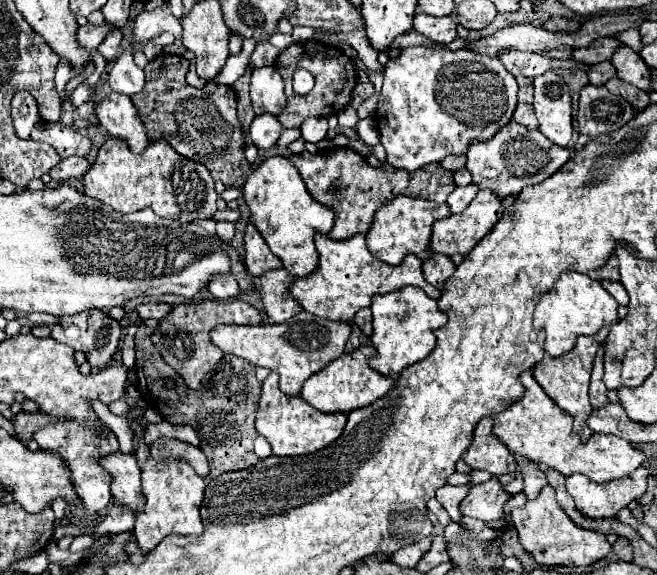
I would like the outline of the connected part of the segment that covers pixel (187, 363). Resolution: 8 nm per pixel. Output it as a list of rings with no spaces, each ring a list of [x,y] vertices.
[[[202,301],[202,303],[188,303],[178,305],[164,317],[152,335],[154,347],[160,351],[166,363],[170,363],[182,377],[190,389],[204,387],[212,373],[216,371],[224,353],[210,341],[208,333],[216,325],[260,325],[260,311],[244,301]]]

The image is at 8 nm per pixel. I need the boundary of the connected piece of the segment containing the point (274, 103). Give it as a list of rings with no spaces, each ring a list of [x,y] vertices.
[[[260,67],[252,69],[252,81],[250,81],[250,97],[256,115],[270,113],[278,117],[286,107],[286,95],[284,95],[284,81],[280,73],[276,73],[276,67]]]

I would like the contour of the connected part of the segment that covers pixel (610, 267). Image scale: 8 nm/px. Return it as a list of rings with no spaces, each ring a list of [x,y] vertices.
[[[616,257],[608,259],[608,263],[604,267],[600,267],[600,271],[592,271],[590,277],[596,279],[596,281],[604,281],[604,279],[606,281],[618,281],[620,279],[620,275],[618,275],[618,259]]]

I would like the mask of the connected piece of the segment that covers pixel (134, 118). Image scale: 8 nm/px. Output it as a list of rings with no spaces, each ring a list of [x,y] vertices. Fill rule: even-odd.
[[[112,93],[108,101],[96,101],[96,117],[112,137],[126,141],[132,153],[142,153],[150,145],[138,109],[128,95]]]

